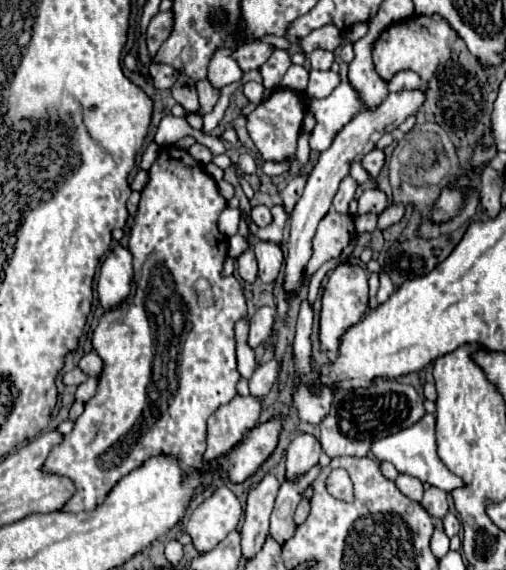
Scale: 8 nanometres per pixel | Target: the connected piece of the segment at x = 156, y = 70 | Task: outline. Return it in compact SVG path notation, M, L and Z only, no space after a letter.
M151 63L149 73L153 77L153 87L157 89L171 89L171 85L175 85L179 77L177 69L173 69L171 65L161 65L161 63Z

